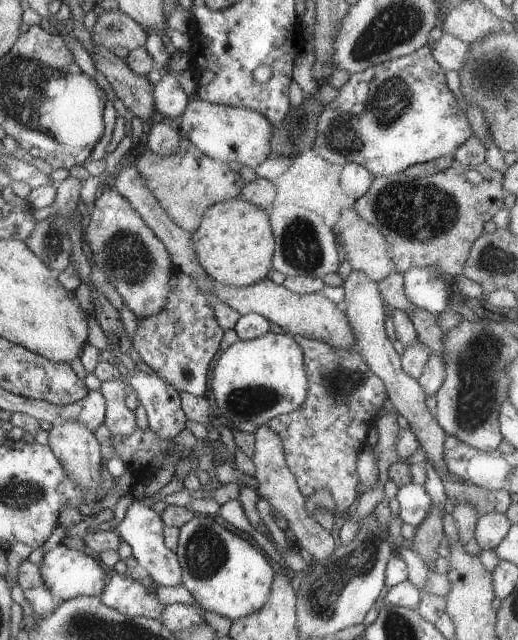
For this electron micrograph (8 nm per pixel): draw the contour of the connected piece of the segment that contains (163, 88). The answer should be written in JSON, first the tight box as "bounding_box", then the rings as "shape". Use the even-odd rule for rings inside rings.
{"bounding_box":[154,72,188,118],"shape":[[[165,72],[154,86],[155,110],[162,118],[179,118],[184,114],[188,103],[188,95],[181,89],[177,76]]]}

